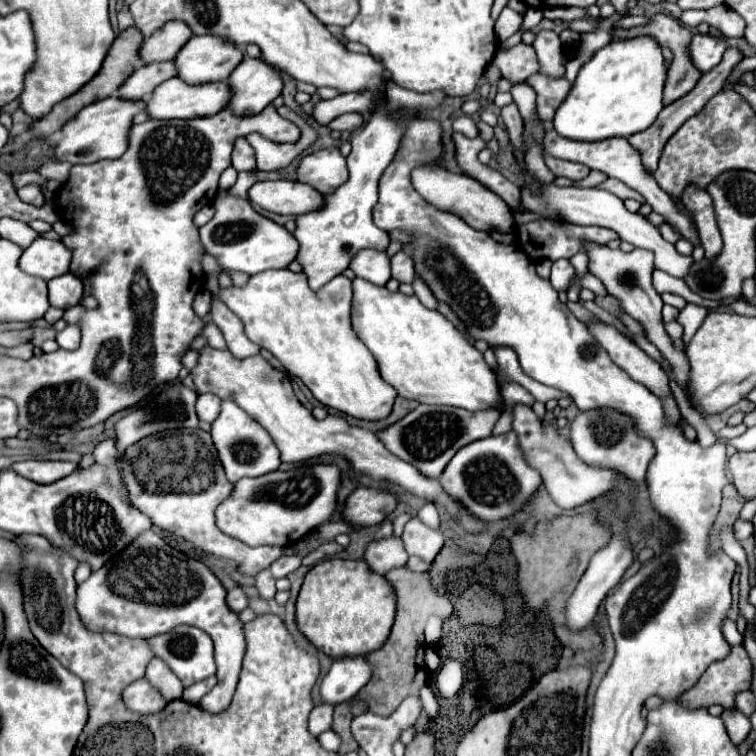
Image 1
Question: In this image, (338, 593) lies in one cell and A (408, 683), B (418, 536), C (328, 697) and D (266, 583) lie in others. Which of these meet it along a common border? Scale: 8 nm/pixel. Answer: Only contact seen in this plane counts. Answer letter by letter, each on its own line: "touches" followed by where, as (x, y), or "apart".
A: touches (393, 619)
B: apart
C: touches (349, 656)
D: apart

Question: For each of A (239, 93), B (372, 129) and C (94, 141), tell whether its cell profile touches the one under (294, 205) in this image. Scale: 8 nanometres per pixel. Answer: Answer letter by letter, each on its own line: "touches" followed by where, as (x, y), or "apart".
A: apart
B: touches (314, 211)
C: apart

